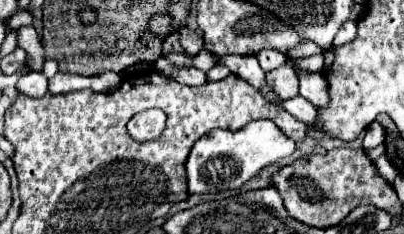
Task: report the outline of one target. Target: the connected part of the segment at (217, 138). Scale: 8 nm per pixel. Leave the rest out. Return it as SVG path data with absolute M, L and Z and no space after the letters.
M252 121L238 131L216 129L200 137L192 147L186 173L188 173L188 193L220 193L226 189L238 189L252 177L256 177L264 167L292 155L296 149L294 141L286 137L272 121Z

